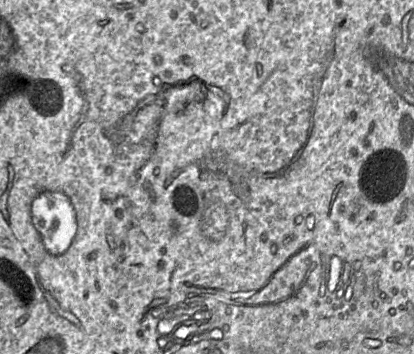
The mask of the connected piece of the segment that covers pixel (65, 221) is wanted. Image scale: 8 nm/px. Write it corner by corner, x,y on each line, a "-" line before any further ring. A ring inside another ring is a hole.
45,191
31,204
32,223
48,254
61,256
77,232
74,206
61,191

